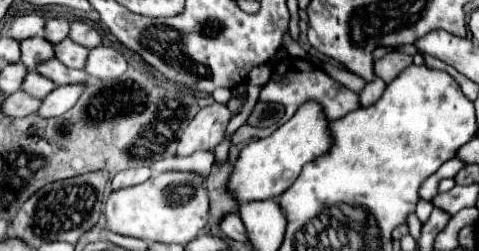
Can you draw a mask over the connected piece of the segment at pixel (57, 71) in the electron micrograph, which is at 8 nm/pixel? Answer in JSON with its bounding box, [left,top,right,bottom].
[35,59,89,85]

